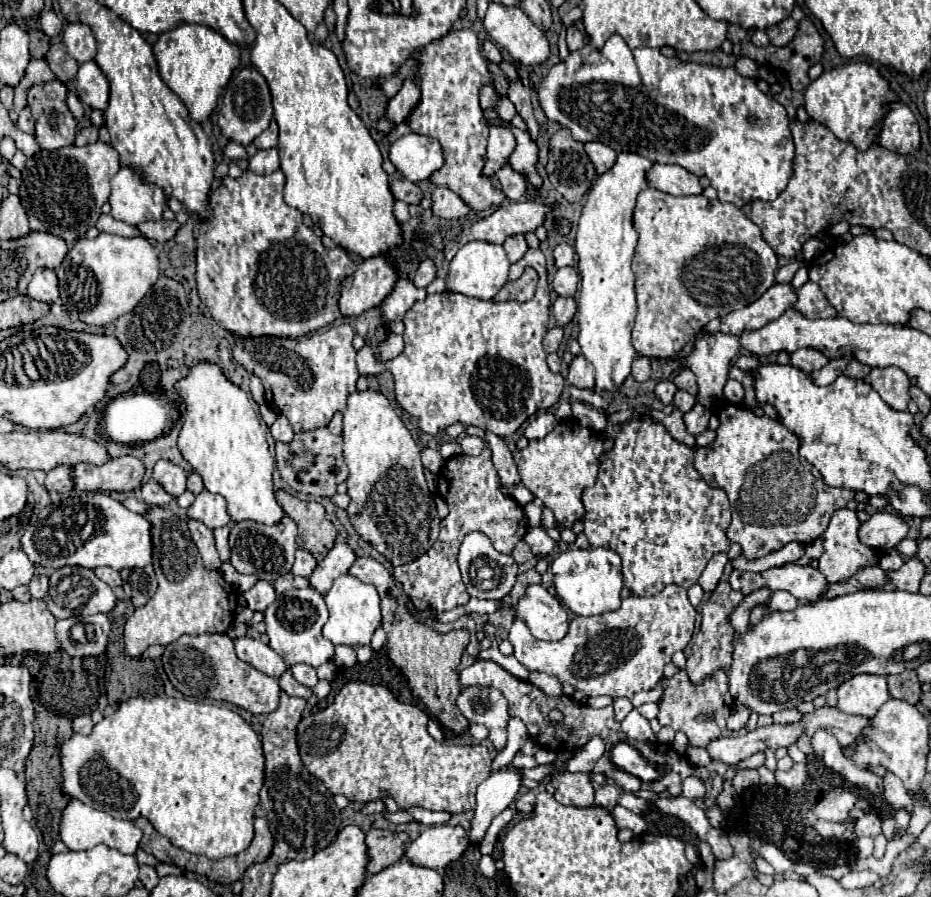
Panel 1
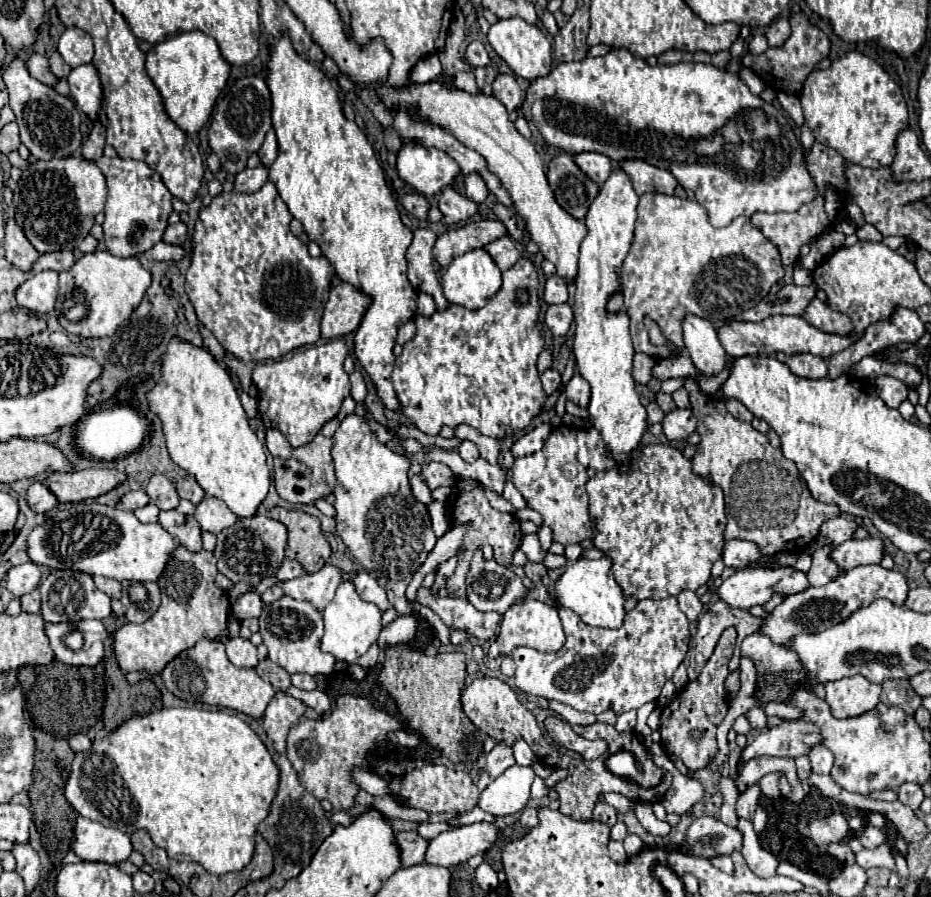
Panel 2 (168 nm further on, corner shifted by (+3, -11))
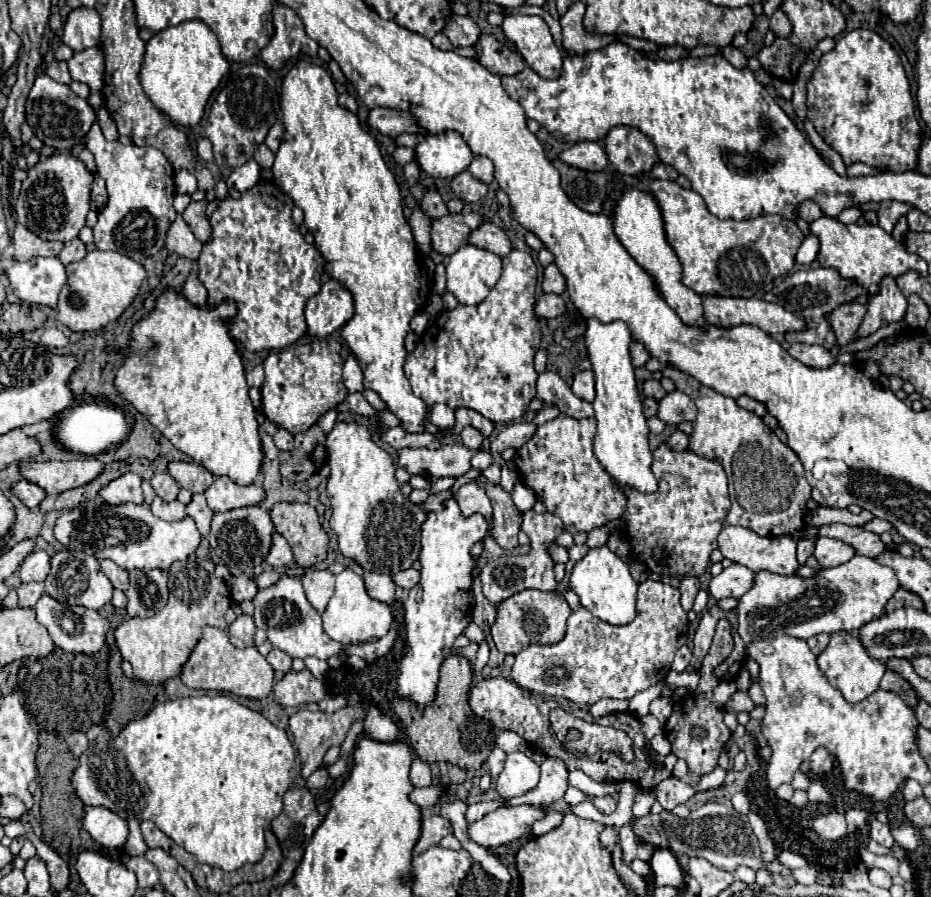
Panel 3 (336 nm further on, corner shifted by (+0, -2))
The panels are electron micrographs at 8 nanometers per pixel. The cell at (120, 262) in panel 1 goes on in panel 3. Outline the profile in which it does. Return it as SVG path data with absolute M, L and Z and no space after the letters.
M90 251L82 261L70 263L66 267L68 283L60 291L58 299L58 321L66 325L70 331L98 331L108 323L116 321L122 311L136 297L140 283L146 277L146 271L140 263L132 261L126 255L114 251Z

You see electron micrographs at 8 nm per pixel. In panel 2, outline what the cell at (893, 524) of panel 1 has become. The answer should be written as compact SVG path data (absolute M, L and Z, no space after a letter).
M865 538L865 540L847 540L837 550L833 550L833 560L845 568L851 570L861 564L879 564L885 554L885 544L881 538Z

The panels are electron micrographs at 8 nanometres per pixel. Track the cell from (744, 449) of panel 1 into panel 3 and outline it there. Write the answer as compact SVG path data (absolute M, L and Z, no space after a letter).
M674 367L662 369L662 375L670 377L676 389L692 397L698 407L688 449L700 457L720 459L724 465L732 487L730 497L736 495L736 503L732 503L728 511L726 525L740 525L762 537L776 537L802 529L810 485L804 477L798 455L784 445L760 417L738 407L732 397L724 397L714 389L704 387L700 381Z

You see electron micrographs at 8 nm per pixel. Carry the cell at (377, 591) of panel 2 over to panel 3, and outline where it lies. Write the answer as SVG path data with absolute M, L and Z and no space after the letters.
M368 573L368 575L364 575L364 583L366 583L366 591L368 591L368 595L372 599L382 601L386 605L394 605L396 603L396 597L394 597L396 585L394 585L390 575Z

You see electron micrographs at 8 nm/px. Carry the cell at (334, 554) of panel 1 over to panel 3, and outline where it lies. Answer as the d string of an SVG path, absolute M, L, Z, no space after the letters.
M316 569L316 571L310 571L304 575L302 585L304 585L306 597L312 603L312 607L318 613L324 613L332 593L334 593L334 575L328 569L326 571Z

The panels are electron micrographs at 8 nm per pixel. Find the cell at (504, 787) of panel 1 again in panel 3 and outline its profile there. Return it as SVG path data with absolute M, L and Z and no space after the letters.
M522 751L508 755L504 771L498 777L496 791L500 797L518 797L532 791L538 785L540 767Z

